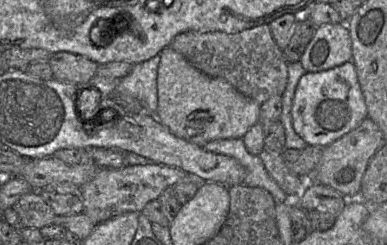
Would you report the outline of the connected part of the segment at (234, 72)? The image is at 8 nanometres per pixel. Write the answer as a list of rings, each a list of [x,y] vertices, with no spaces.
[[[268,24],[237,33],[186,31],[174,37],[169,47],[182,54],[203,74],[223,78],[240,93],[264,103],[273,96],[282,96],[288,81],[287,61],[276,45]]]

